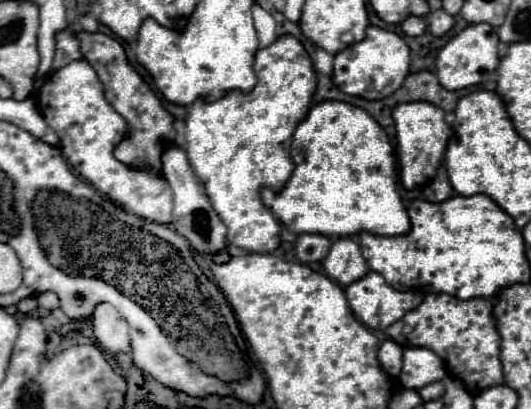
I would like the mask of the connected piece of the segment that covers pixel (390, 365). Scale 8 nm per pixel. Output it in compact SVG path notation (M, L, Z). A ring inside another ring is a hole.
M385 341L379 349L379 361L381 361L381 367L389 373L389 375L399 375L402 369L402 355L403 347L399 347L397 343L393 341Z

